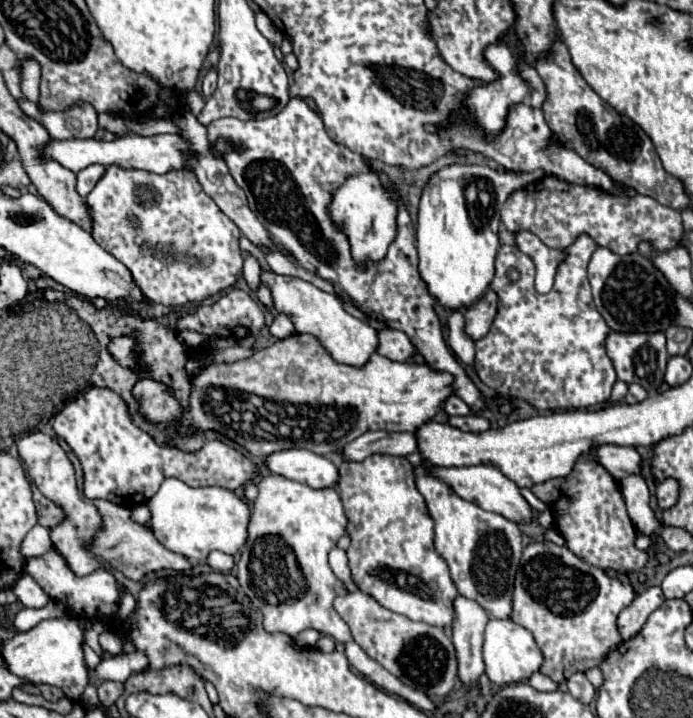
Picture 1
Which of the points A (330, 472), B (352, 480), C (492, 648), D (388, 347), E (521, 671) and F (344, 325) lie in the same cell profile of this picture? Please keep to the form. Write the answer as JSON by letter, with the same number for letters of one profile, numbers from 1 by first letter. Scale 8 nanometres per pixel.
{"A":1,"B":2,"C":3,"D":4,"E":3,"F":5}

